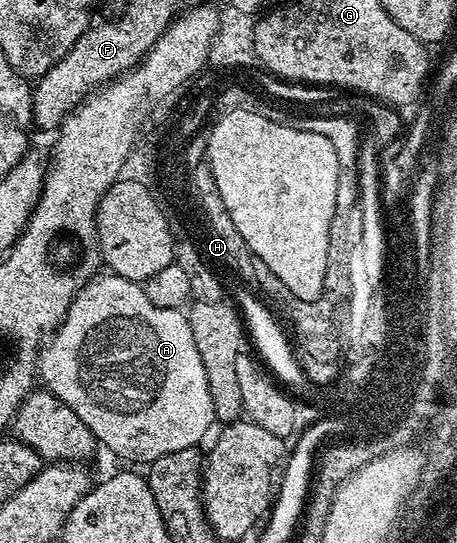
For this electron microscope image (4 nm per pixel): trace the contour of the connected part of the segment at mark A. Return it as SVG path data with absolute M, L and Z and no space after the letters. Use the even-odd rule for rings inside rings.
M97 274L86 282L82 290L70 302L70 310L64 315L64 321L59 328L47 337L46 343L41 347L38 357L38 376L43 387L47 391L53 392L96 437L101 445L104 444L116 456L121 456L124 460L133 460L136 464L147 466L153 460L162 458L162 454L174 454L174 450L186 450L197 447L200 439L208 432L208 427L214 424L216 415L214 414L214 402L210 398L210 386L206 378L206 366L202 364L202 354L198 354L198 346L194 346L194 334L188 325L188 317L179 308L163 308L154 306L150 298L146 298L143 287L135 280L127 280L121 276L111 274Z

